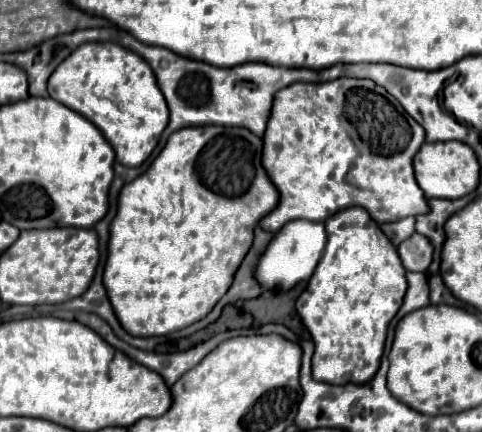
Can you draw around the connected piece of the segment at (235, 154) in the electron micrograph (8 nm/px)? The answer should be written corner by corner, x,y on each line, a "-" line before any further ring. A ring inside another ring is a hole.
205,125
205,127
183,127
181,131
175,131
165,149
157,155
157,159
151,163
151,167
139,175
135,181
127,183
119,193
119,207
117,215
111,223
111,239
109,239
109,257
105,263
105,289
109,295
109,301
119,315
117,319
121,325
135,337
153,337
153,335
167,335
179,329
185,329
197,321
201,321
215,305
217,301
227,293
227,289
233,283
233,277
249,253
253,245
253,229
259,223
261,217
265,217
269,211
273,211
279,203
279,191
269,179
263,163
261,163
261,151
263,151
263,139
253,135
249,129
243,127
221,127
221,125

